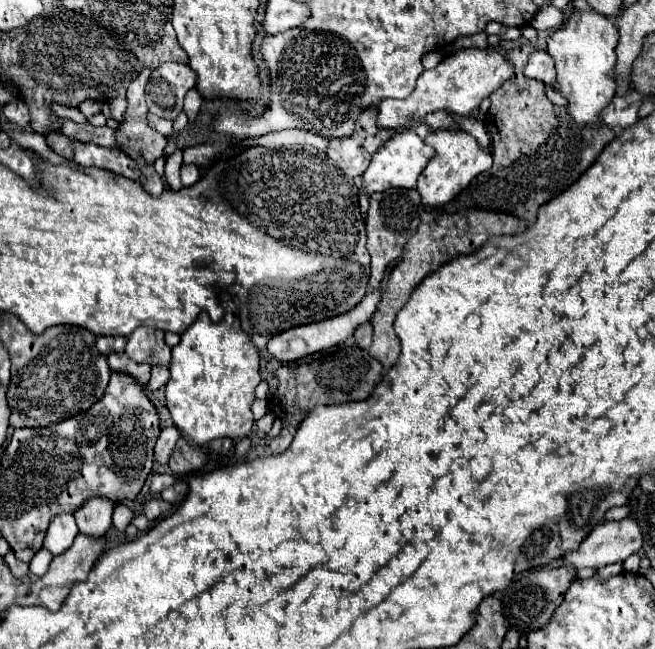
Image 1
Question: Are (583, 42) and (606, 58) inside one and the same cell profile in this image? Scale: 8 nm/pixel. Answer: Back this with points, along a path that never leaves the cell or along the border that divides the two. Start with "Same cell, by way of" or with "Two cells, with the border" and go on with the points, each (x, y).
Same cell, by way of (595, 50)

